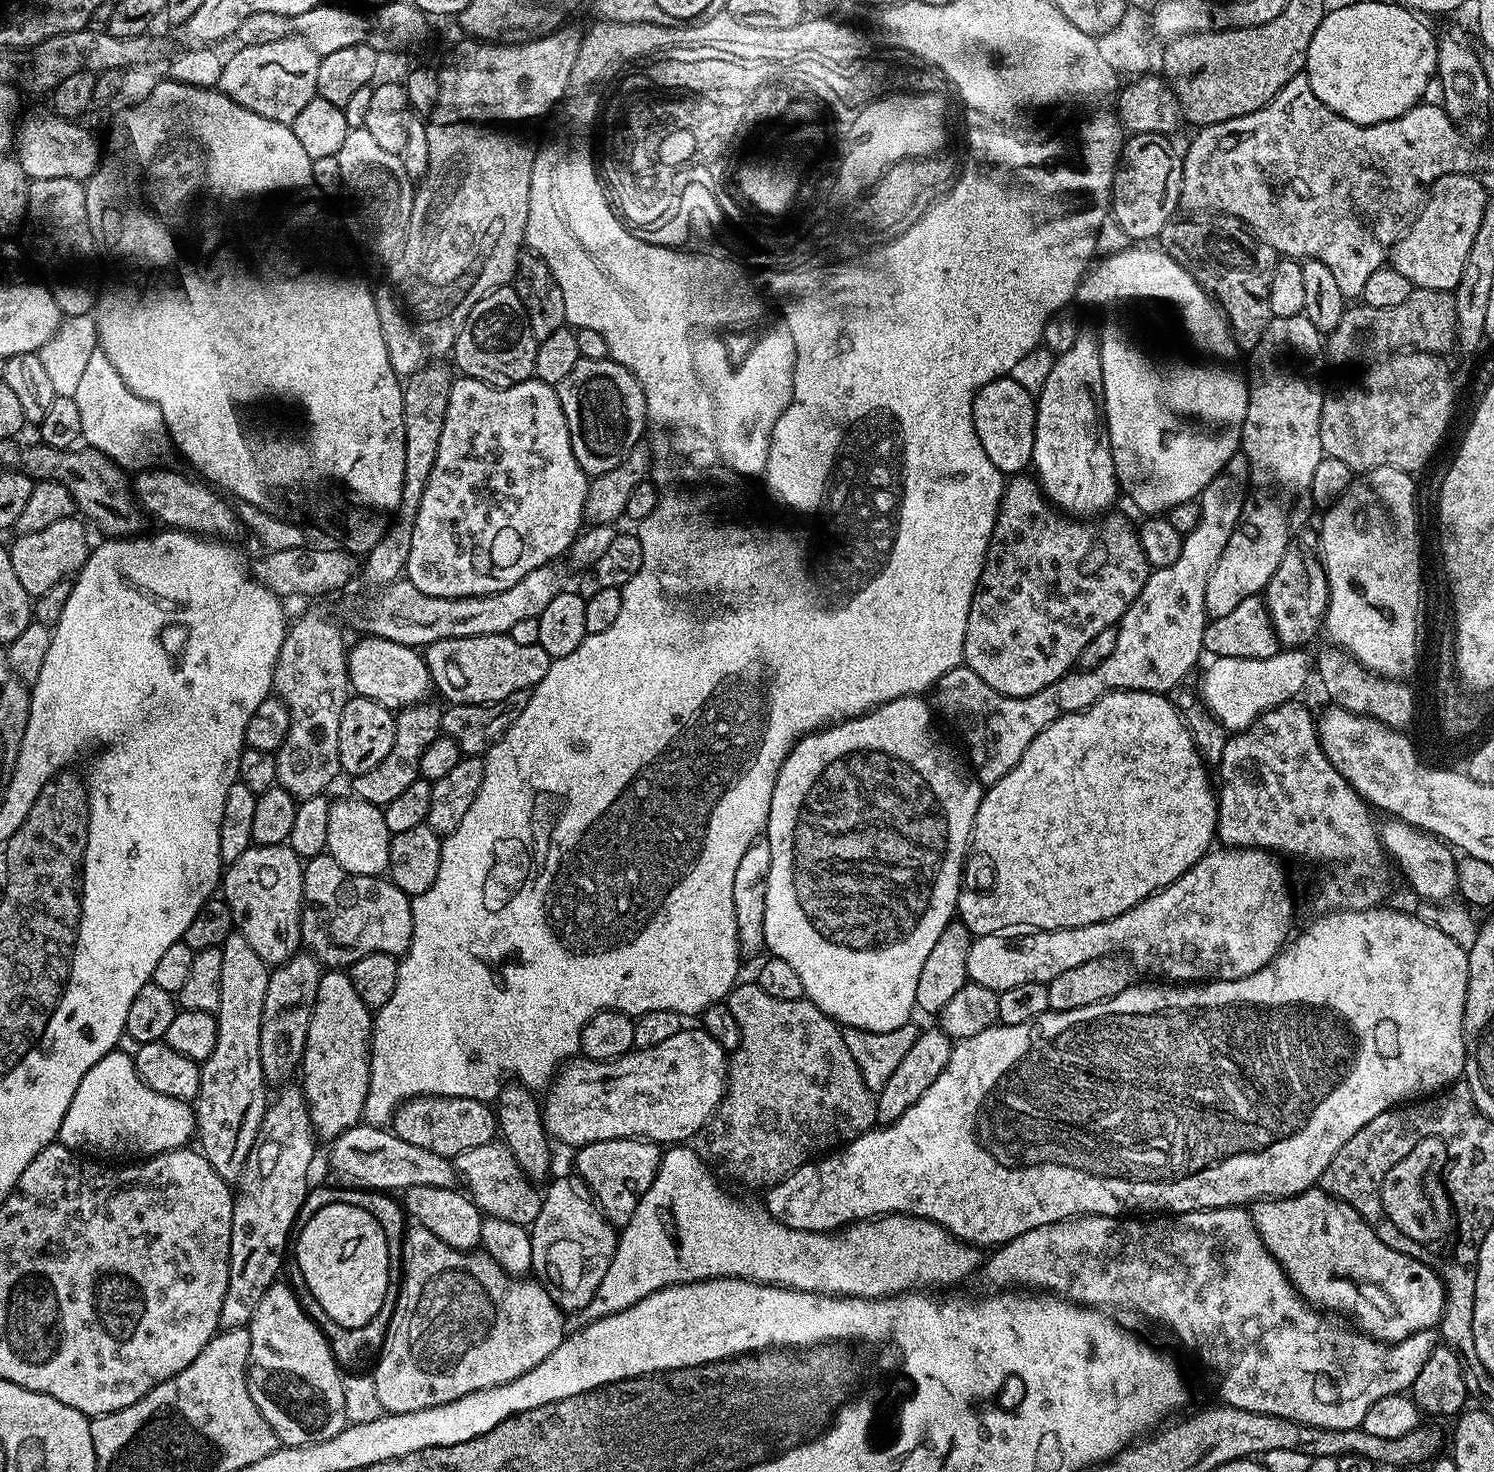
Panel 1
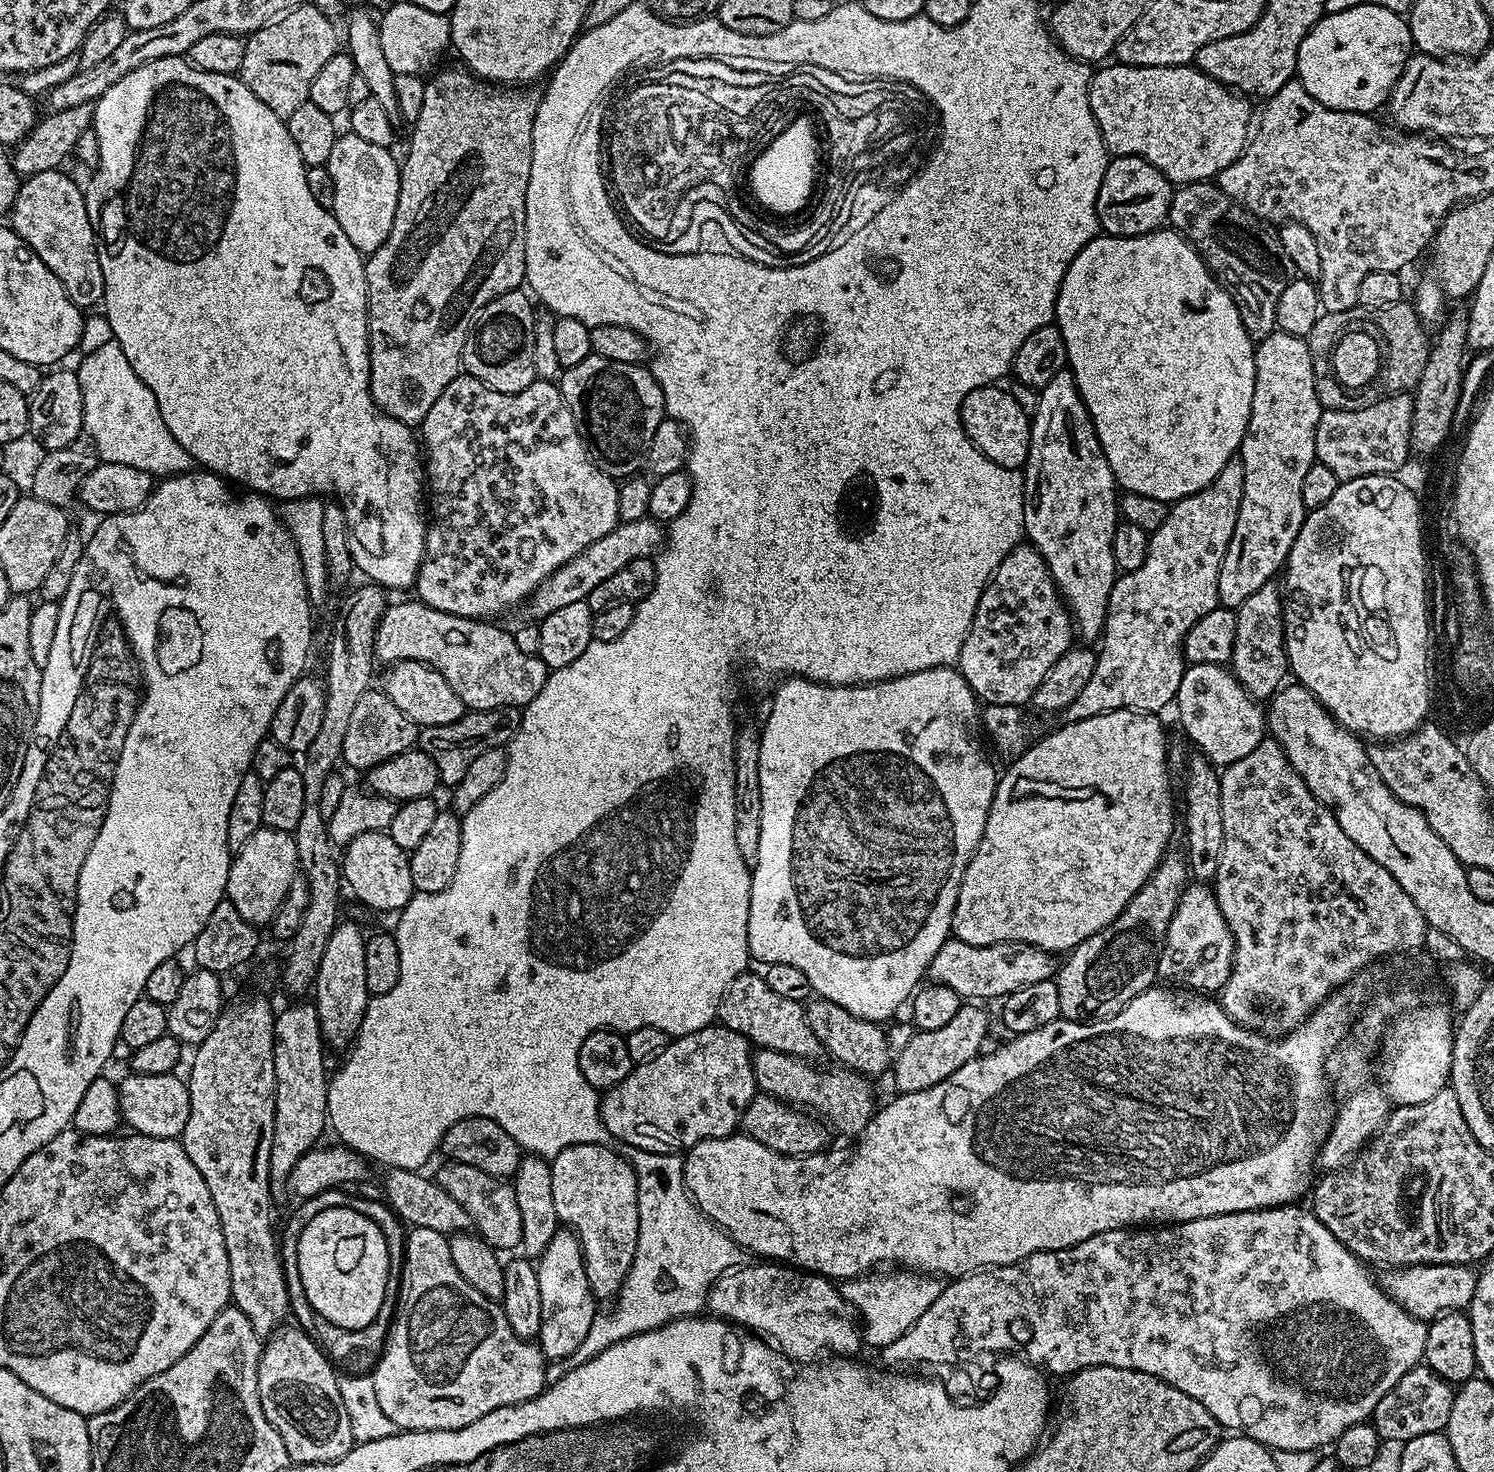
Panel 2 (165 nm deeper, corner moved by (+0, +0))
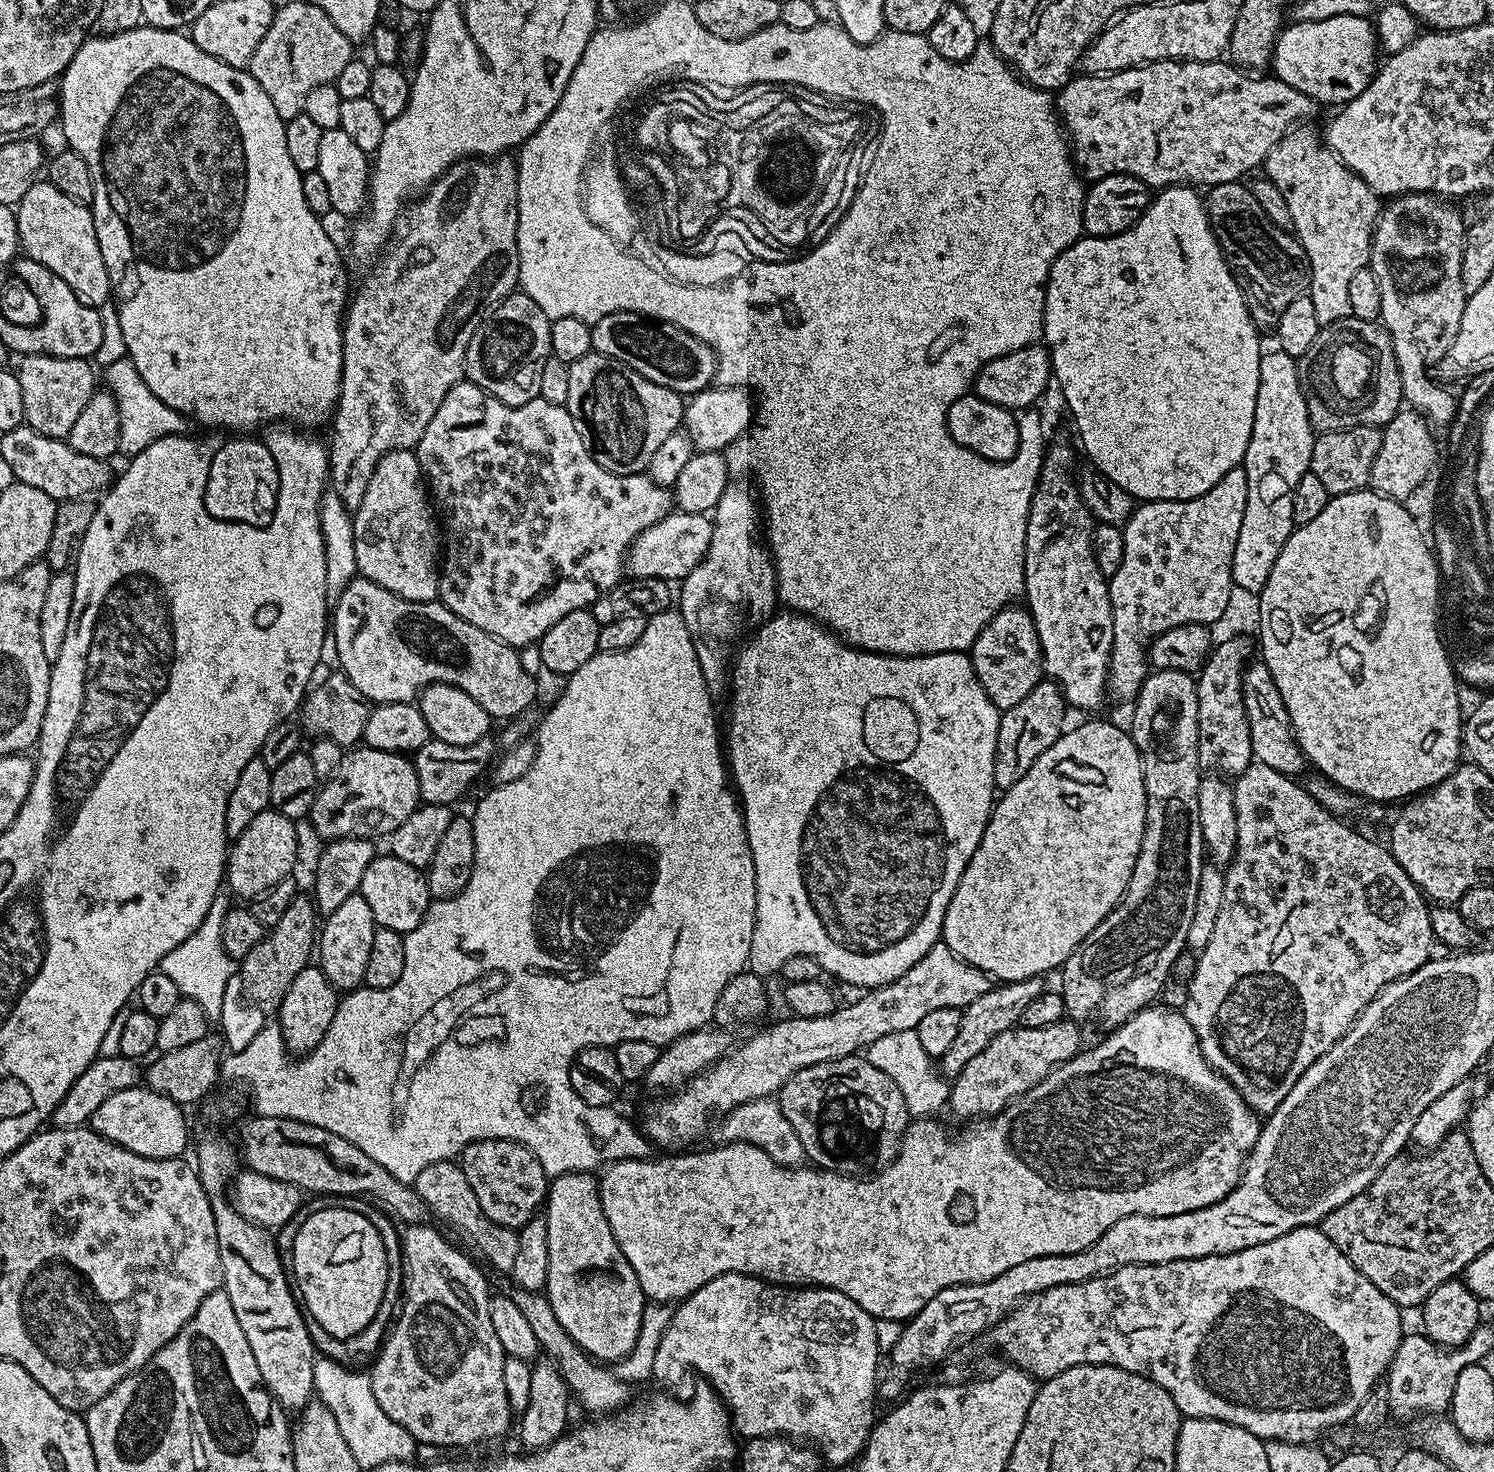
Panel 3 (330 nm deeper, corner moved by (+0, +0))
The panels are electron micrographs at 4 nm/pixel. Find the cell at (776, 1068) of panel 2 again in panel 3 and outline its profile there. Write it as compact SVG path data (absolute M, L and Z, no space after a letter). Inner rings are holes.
M853 1054L841 1060L818 1062L794 1073L778 1093L782 1101L782 1114L794 1126L798 1142L802 1142L804 1155L815 1167L825 1172L843 1172L846 1176L867 1177L885 1168L900 1149L900 1143L910 1123L910 1115L901 1090L886 1076L872 1066L863 1055Z

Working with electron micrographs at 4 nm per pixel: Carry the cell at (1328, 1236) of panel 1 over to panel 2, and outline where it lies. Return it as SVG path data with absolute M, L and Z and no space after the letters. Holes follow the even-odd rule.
M1409 1263L1407 1266L1393 1267L1384 1274L1382 1291L1414 1318L1431 1322L1445 1312L1467 1309L1474 1298L1478 1272L1467 1264Z

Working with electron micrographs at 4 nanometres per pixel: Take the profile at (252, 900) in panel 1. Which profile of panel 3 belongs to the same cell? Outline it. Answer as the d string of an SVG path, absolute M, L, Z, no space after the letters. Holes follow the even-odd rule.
M269 810L258 814L237 840L231 841L226 865L226 884L233 893L255 898L269 892L278 882L293 875L296 864L297 825L281 812Z

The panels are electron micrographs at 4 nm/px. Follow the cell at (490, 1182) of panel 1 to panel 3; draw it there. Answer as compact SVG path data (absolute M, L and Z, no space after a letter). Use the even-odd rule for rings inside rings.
M443 1160L426 1166L426 1170L418 1174L414 1187L418 1198L426 1202L429 1213L433 1217L437 1216L438 1219L445 1220L446 1223L453 1224L464 1232L469 1232L469 1242L480 1251L481 1258L493 1268L493 1273L511 1273L518 1254L518 1231L514 1228L498 1226L490 1222L486 1214L482 1214L482 1206L478 1206L478 1198L474 1195L470 1182L466 1182L466 1174L459 1163Z

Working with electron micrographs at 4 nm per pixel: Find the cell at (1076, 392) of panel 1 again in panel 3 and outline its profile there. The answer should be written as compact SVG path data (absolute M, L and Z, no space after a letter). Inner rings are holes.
M1054 443L1047 449L1045 454L1045 458L1040 465L1040 478L1036 481L1033 490L1032 490L1032 505L1030 506L1030 514L1028 515L1028 525L1026 526L1026 550L1024 551L1024 595L1023 599L1026 601L1026 607L1028 609L1028 613L1032 615L1032 621L1034 622L1034 630L1038 634L1038 642L1040 643L1040 653L1042 654L1042 658L1044 659L1044 670L1043 675L1047 677L1047 679L1051 680L1053 684L1058 685L1060 687L1060 692L1064 696L1065 705L1071 706L1072 704L1076 708L1081 708L1082 711L1088 712L1084 714L1092 714L1095 708L1100 708L1104 704L1104 700L1106 701L1106 689L1108 686L1108 663L1110 662L1110 658L1112 657L1112 643L1114 642L1114 630L1112 629L1112 603L1110 602L1110 594L1108 593L1108 580L1105 576L1100 573L1098 570L1098 562L1096 561L1096 555L1094 554L1094 550L1092 549L1092 530L1094 521L1091 516L1088 514L1087 508L1084 507L1083 502L1080 500L1080 491L1076 488L1077 477L1074 475L1074 468L1072 472L1072 452L1067 448L1064 444L1056 444Z

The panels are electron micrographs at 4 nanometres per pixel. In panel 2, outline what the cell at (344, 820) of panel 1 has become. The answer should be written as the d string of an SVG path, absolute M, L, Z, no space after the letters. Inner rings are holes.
M387 831L358 834L358 838L354 838L351 843L343 849L343 852L343 883L346 885L347 891L349 888L366 907L373 908L376 912L392 912L391 914L396 914L399 913L401 908L408 905L410 898L414 894L412 879L410 878L409 853L402 846L398 846L398 842L394 842L394 838L390 838Z

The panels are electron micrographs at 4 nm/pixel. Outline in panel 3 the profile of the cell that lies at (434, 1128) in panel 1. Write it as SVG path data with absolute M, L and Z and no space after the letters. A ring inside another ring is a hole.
M476 1140L464 1147L458 1157L466 1182L482 1206L482 1214L503 1228L519 1230L541 1211L548 1195L549 1177L545 1176L538 1158L526 1146L513 1140Z

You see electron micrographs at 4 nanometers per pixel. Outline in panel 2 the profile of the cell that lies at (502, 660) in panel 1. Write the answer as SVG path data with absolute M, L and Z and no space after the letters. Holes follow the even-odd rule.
M411 598L412 600L404 600L401 604L396 604L396 602L389 603L388 607L385 608L384 613L382 614L382 618L380 619L380 625L378 626L378 630L376 631L376 654L375 659L377 661L380 660L384 663L384 666L391 666L393 664L397 664L400 660L413 660L414 662L422 662L423 664L429 664L431 668L434 670L438 670L442 674L442 678L446 678L446 682L450 682L450 686L454 686L454 694L458 694L458 698L462 698L462 702L464 703L465 709L475 710L477 712L481 712L482 710L494 710L495 708L519 708L523 709L525 704L529 704L534 698L538 698L538 690L542 690L542 686L546 686L546 682L548 681L548 673L549 668L546 667L541 661L539 656L531 656L530 654L522 654L522 650L518 650L518 642L516 641L515 635L511 631L503 632L502 629L499 628L498 625L492 624L496 622L489 622L484 618L473 618L470 616L455 616L454 614L450 614L449 612L443 612L442 610L434 610L428 604L420 603L419 599Z

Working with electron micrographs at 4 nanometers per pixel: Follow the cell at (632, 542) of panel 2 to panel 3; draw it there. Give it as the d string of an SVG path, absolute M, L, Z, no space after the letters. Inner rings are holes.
M679 510L668 513L654 526L647 527L631 545L625 557L625 571L633 579L656 577L669 582L683 580L705 556L712 541L712 525L713 521L707 515Z

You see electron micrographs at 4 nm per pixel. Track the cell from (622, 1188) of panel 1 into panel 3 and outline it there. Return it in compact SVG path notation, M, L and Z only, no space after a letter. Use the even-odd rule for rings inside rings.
M587 1172L555 1177L548 1185L546 1219L550 1266L543 1291L554 1308L554 1318L593 1360L624 1360L636 1345L646 1297L610 1230L610 1222L606 1222L597 1177Z

